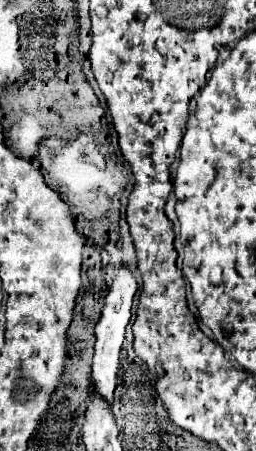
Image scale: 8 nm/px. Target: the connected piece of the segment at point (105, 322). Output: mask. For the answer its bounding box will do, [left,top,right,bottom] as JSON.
[92,262,138,402]

